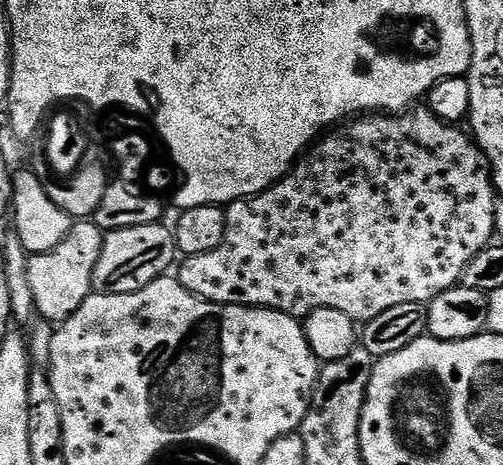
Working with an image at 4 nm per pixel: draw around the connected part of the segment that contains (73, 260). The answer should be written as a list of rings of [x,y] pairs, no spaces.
[[[91,221],[73,222],[70,233],[66,233],[66,241],[58,245],[58,249],[50,249],[50,253],[38,253],[28,256],[28,268],[30,269],[30,290],[34,293],[36,302],[36,314],[41,320],[53,325],[59,325],[67,321],[86,301],[88,295],[93,294],[92,278],[94,269],[98,265],[98,257],[102,257],[102,245],[104,244],[105,232],[100,230],[98,224]]]

